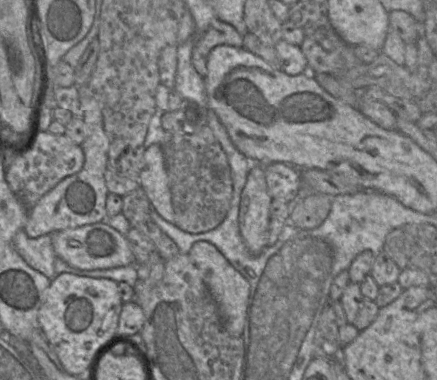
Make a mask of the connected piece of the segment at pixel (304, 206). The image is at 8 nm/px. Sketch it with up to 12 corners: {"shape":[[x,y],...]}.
{"shape":[[313,194],[295,203],[289,222],[315,229],[329,215],[332,200]]}

